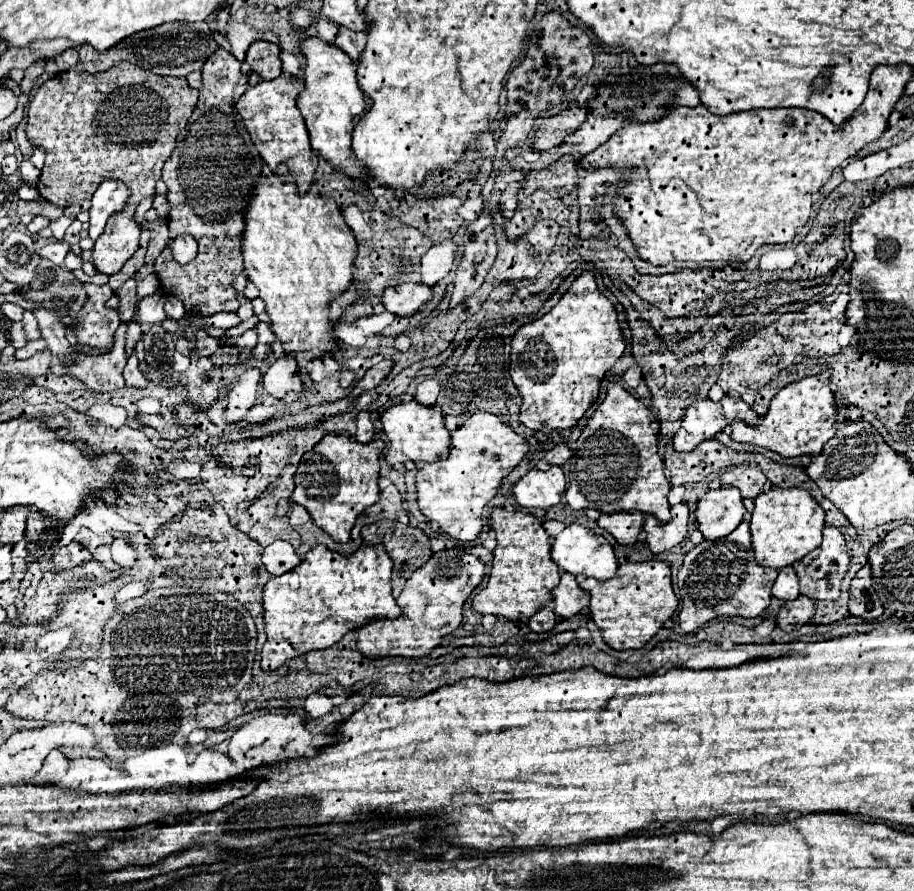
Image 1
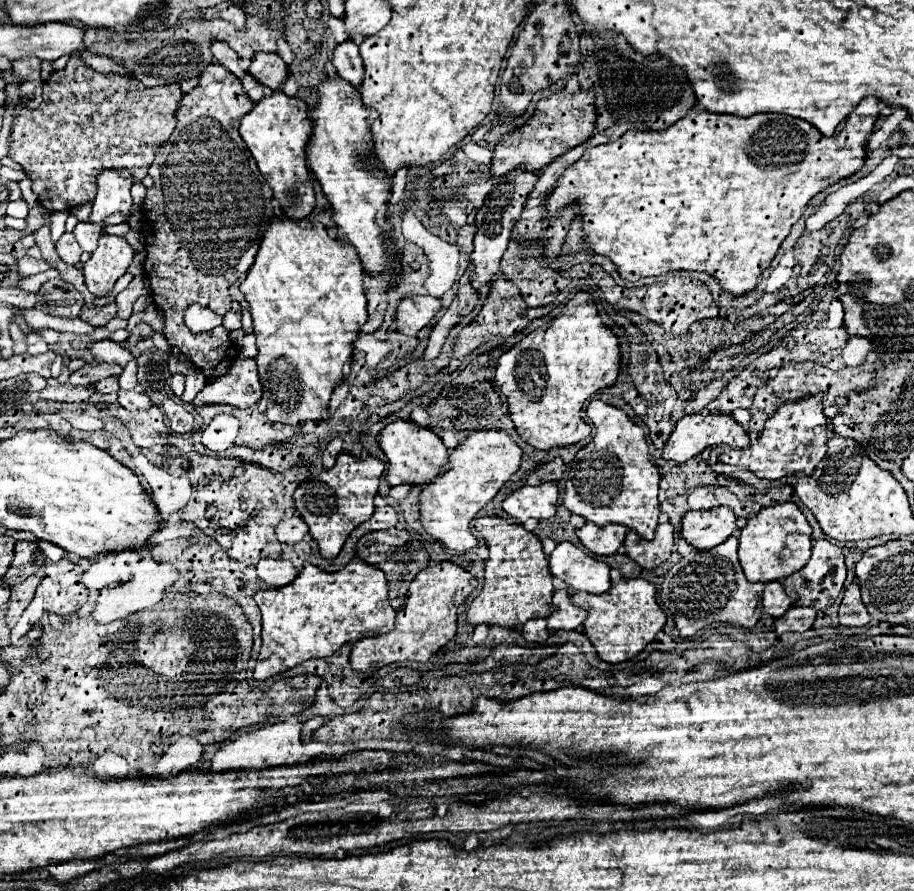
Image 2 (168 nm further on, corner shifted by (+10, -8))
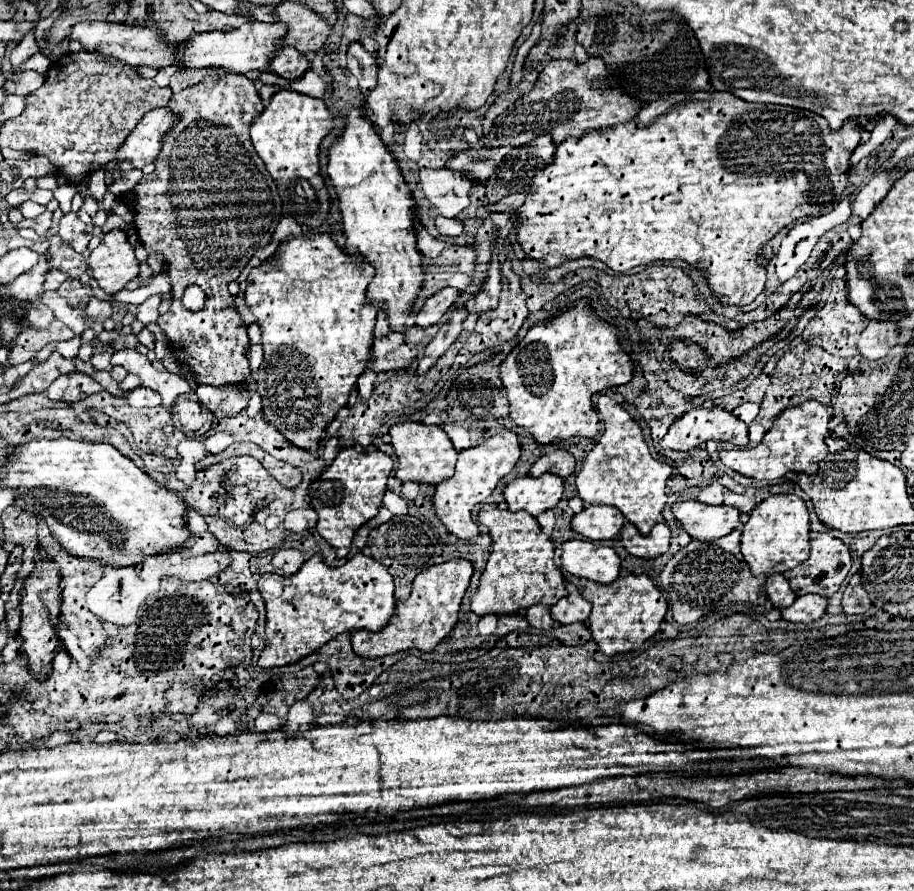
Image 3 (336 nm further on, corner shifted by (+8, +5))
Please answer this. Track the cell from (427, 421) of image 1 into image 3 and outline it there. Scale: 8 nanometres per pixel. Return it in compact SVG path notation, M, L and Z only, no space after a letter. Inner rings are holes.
M405 421L405 423L393 425L389 429L389 435L391 435L391 445L395 449L395 455L399 459L399 467L395 473L395 477L399 481L415 481L415 483L437 485L443 479L449 479L453 475L457 451L441 427Z

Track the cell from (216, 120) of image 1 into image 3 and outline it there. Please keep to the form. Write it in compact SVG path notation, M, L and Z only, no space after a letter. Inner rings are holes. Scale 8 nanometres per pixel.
M211 69L211 75L207 75L201 83L197 85L191 85L179 93L173 93L171 101L169 101L169 107L173 111L173 115L177 115L177 123L161 137L161 155L155 159L155 171L151 175L143 175L143 179L139 181L139 185L133 189L133 195L135 195L135 203L133 203L133 209L135 209L135 227L137 227L137 235L143 243L143 247L147 249L147 253L161 253L163 259L165 259L165 265L167 265L167 275L171 279L171 307L165 315L161 315L157 319L159 327L163 329L163 333L167 335L169 343L175 353L175 357L183 363L183 365L189 365L191 371L197 375L197 383L207 383L207 385L225 385L225 383L239 383L245 379L245 375L249 373L249 361L247 361L247 349L249 349L249 337L247 337L247 325L241 321L241 317L237 315L237 311L233 309L233 297L231 293L227 291L227 285L231 281L235 281L239 277L239 273L243 271L243 267L247 265L247 261L253 257L255 251L259 251L261 247L265 247L271 237L273 237L273 231L281 219L281 197L277 193L277 185L275 181L271 179L269 171L265 169L263 161L255 155L255 147L251 145L251 139L249 139L249 125L253 121L253 117L257 113L263 111L263 101L255 89L255 83L245 77L245 75L237 75L237 73L229 73L229 71L213 71ZM189 285L199 285L205 295L207 295L207 303L205 303L205 309L203 311L187 311L181 303L181 295L185 291L185 287Z

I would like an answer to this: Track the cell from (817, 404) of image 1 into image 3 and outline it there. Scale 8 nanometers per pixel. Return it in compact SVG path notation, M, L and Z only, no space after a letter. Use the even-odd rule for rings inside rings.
M805 401L797 407L789 407L779 417L775 417L773 427L765 433L763 441L757 447L739 447L731 451L719 451L719 459L723 465L729 469L753 477L753 479L779 479L787 471L803 471L803 473L817 473L819 461L825 459L827 455L827 445L825 437L829 433L829 419L831 419L831 409L819 401Z

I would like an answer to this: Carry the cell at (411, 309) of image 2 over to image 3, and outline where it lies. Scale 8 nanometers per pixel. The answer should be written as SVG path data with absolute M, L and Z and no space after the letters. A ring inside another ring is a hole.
M443 287L441 291L437 291L435 295L431 295L423 303L421 311L415 315L415 323L419 327L429 327L433 323L439 323L439 319L443 317L443 313L457 301L457 297L459 297L459 291L457 289Z

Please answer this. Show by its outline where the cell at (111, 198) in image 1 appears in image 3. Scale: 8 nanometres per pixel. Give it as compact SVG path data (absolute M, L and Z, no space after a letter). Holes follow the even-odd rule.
M169 107L153 109L149 111L137 127L127 135L125 143L117 149L115 155L115 167L107 167L107 173L117 181L123 177L123 161L131 161L135 169L143 169L147 163L151 163L161 149L161 135L169 131L175 123L175 115Z

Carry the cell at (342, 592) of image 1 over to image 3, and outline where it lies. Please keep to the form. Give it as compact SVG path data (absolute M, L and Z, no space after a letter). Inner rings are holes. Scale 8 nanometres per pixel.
M361 551L343 567L329 567L315 553L289 577L277 573L261 575L257 589L267 607L265 647L257 661L265 669L295 663L343 631L381 631L395 611L393 577L385 565Z

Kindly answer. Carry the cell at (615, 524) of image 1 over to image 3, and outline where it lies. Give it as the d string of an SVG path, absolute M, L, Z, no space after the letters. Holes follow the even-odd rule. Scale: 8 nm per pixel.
M587 505L571 521L573 529L587 539L615 539L623 523L623 513L609 505Z

